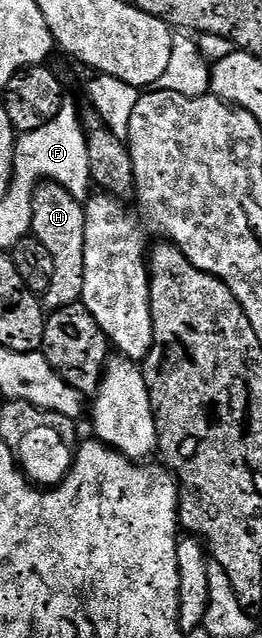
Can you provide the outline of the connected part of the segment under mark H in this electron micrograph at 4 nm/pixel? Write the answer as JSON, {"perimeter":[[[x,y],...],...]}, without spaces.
{"perimeter":[[[44,182],[35,189],[32,200],[33,222],[31,232],[34,239],[47,247],[53,254],[53,270],[55,281],[45,294],[45,304],[48,309],[64,308],[70,304],[82,301],[87,290],[87,275],[85,274],[85,204],[77,199],[65,186]]]}

